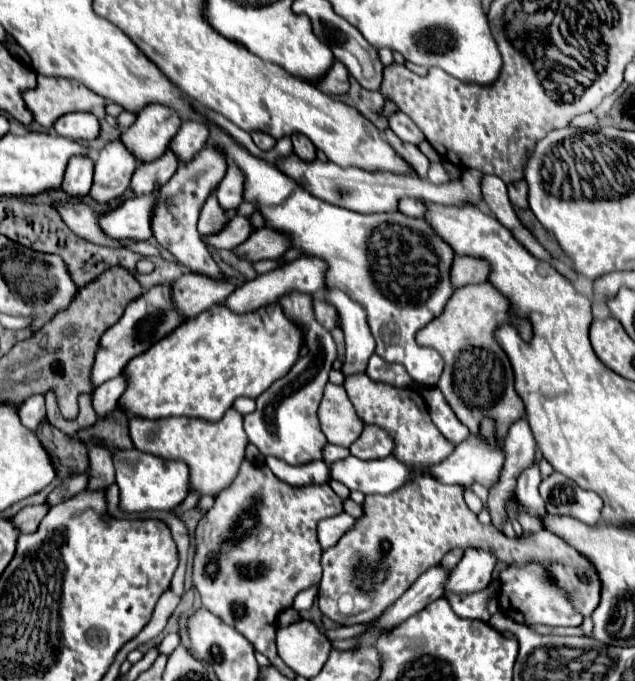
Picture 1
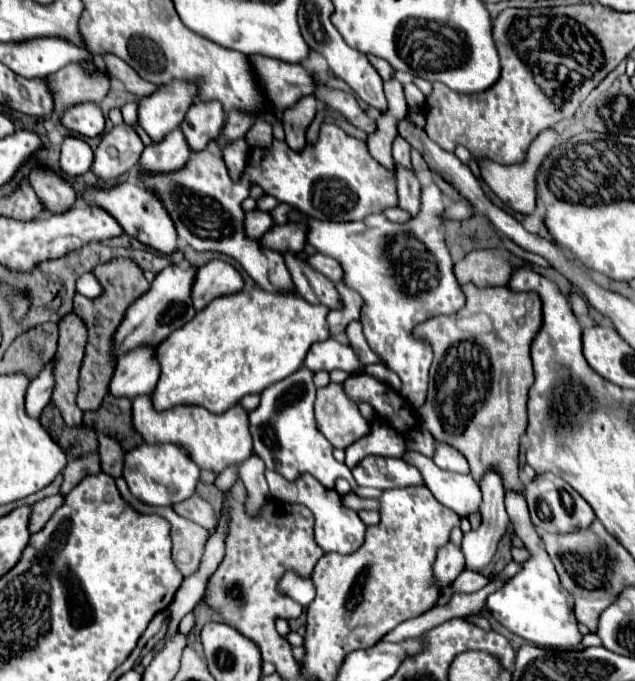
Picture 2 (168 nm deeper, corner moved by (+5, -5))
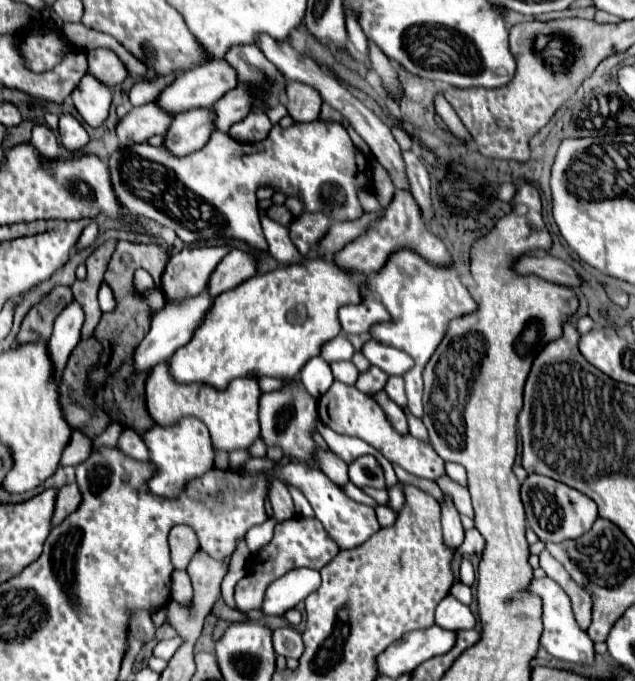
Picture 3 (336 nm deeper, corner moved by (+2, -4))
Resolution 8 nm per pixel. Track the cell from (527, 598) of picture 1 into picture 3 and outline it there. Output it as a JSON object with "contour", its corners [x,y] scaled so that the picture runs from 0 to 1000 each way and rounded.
{"contour":[[[857,846],[850,852],[838,852],[831,866],[841,875],[854,878],[857,896],[854,896],[854,913],[857,913],[857,928],[850,937],[850,949],[857,949],[863,954],[863,960],[894,969],[894,972],[910,972],[910,975],[932,975],[935,969],[935,946],[926,937],[926,931],[920,925],[910,922],[907,910],[904,910],[904,899],[901,899],[901,884],[894,878],[894,872],[882,863],[882,858],[876,858],[869,849]]]}

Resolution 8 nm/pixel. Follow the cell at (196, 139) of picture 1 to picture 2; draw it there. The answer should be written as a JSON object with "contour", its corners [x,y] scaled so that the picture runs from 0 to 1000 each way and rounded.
{"contour":[[[310,148],[301,154],[285,192],[304,222],[323,219],[323,213],[348,198],[348,184],[354,184],[354,160],[345,148]]]}

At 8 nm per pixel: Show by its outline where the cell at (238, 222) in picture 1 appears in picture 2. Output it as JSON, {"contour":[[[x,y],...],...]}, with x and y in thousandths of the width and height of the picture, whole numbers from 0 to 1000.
{"contour":[[[392,310],[386,319],[386,339],[398,351],[411,351],[427,333],[430,333],[430,319],[424,310]]]}

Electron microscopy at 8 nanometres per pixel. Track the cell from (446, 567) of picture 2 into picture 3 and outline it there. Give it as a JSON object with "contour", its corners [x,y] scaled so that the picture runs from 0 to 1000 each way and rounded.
{"contour":[[[699,731],[699,743],[696,743],[696,775],[699,775],[699,799],[706,805],[721,806],[731,794],[731,777],[724,764],[718,764],[721,749],[715,746],[715,740],[709,737],[709,731]]]}

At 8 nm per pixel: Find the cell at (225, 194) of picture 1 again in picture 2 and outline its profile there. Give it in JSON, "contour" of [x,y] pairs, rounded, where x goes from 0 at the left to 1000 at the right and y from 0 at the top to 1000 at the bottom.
{"contour":[[[380,201],[380,207],[367,207],[367,210],[357,210],[351,216],[351,231],[354,231],[354,239],[361,245],[361,251],[367,254],[367,260],[373,263],[376,254],[383,251],[386,245],[386,231],[389,231],[389,207]]]}

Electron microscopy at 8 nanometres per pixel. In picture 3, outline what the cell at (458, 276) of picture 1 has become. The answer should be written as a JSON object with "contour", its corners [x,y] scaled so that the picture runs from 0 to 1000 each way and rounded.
{"contour":[[[819,376],[809,385],[809,399],[819,405],[828,402],[844,402],[863,414],[872,417],[885,417],[885,420],[913,420],[913,408],[904,399],[904,394],[891,385],[885,385],[882,379],[872,376],[850,376],[850,379],[838,379],[838,376]]]}

